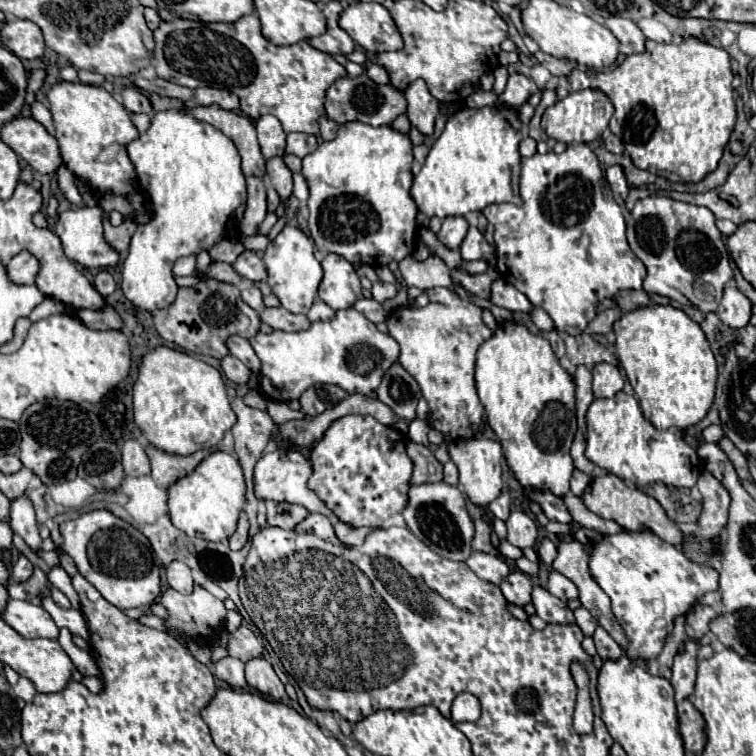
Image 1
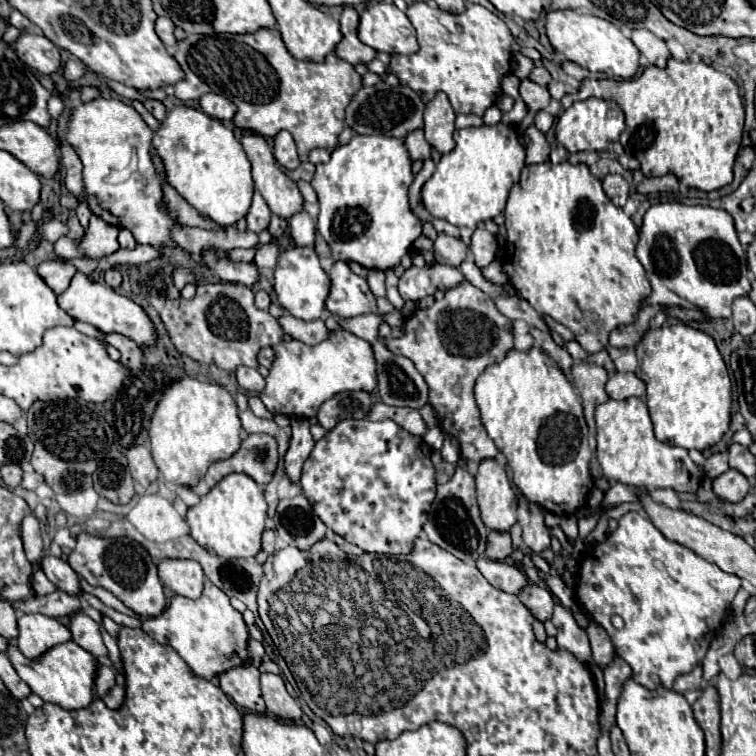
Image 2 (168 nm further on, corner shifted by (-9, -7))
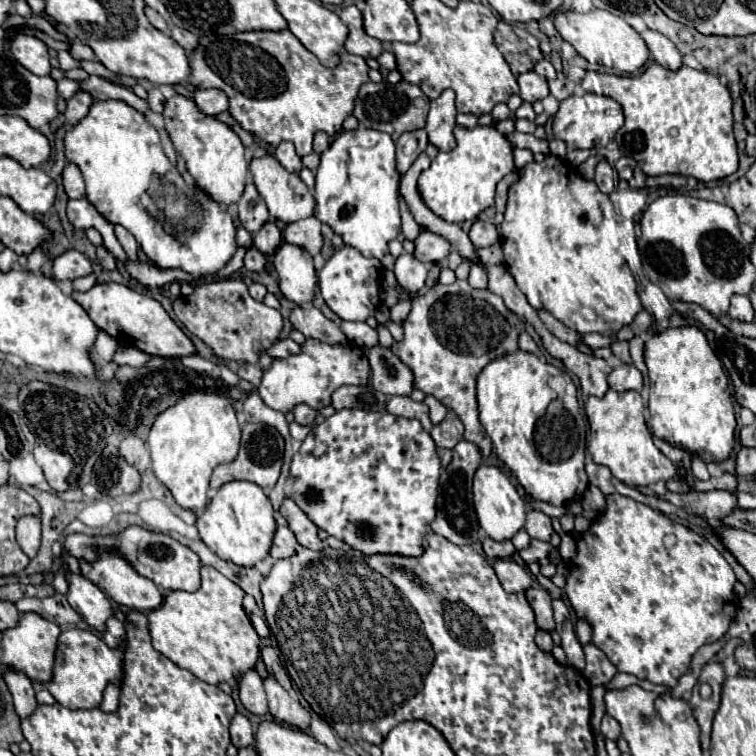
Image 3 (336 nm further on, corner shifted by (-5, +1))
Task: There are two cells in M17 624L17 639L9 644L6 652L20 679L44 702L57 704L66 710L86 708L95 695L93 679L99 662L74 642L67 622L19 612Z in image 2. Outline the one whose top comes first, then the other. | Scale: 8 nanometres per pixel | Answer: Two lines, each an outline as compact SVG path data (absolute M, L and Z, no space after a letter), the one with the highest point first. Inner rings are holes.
M19 612L17 624L18 636L15 643L26 658L37 658L49 648L72 639L65 620Z
M73 639L64 644L53 646L37 658L26 658L14 641L7 648L7 658L20 679L40 696L44 702L57 704L66 710L86 708L91 703L95 693L93 679L98 660L90 652L83 650Z

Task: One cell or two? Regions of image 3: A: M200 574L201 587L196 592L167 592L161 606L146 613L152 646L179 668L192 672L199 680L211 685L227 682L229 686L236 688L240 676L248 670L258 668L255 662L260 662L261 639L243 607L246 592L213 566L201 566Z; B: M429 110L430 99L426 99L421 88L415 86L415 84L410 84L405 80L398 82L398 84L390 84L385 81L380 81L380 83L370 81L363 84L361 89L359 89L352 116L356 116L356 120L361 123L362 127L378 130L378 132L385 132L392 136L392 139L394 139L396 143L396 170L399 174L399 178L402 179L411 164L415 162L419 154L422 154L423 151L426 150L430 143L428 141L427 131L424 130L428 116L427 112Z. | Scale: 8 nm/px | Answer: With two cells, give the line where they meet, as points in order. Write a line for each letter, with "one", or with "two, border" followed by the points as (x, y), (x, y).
A: one
B: two, border (423, 129), (404, 131), (395, 140)

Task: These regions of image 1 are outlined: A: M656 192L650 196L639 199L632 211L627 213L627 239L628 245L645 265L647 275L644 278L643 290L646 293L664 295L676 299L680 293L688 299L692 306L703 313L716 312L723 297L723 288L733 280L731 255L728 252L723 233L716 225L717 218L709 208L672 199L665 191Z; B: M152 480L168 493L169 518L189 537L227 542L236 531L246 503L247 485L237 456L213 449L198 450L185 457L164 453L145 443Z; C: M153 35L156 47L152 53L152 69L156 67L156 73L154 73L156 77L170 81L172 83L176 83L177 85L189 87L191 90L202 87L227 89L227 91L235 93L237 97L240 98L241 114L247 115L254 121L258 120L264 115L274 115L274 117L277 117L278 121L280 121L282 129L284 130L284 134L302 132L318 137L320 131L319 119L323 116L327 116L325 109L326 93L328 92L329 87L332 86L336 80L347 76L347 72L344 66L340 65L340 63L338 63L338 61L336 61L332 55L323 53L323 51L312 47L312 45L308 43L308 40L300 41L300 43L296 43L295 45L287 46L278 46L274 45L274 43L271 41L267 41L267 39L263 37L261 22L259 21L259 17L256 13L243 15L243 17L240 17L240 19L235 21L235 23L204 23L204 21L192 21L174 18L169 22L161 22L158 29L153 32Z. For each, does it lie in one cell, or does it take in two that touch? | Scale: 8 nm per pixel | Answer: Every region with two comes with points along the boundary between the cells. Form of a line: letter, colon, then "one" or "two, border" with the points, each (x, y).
A: one
B: two, border (217, 451), (215, 450), (206, 456), (191, 472), (176, 480), (167, 490)
C: one

